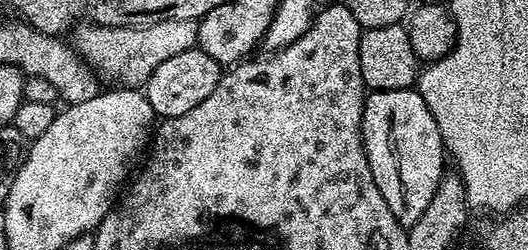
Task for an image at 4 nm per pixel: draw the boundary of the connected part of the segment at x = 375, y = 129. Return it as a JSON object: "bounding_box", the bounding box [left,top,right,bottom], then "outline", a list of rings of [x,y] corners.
{"bounding_box":[360,89,446,229],"outline":[[[416,89],[368,91],[364,97],[360,128],[378,193],[382,193],[396,220],[406,229],[412,227],[414,221],[426,213],[426,205],[430,205],[446,174],[444,138],[438,129],[438,121],[434,121],[434,113],[426,109],[426,101]]]}

